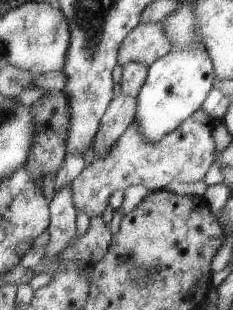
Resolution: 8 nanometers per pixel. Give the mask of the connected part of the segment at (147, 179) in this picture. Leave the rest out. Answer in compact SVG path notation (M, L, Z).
M202 109L196 110L174 131L165 135L158 143L151 144L141 136L135 121L132 122L108 155L102 159L95 157L69 185L73 206L78 212L84 212L89 219L102 217L110 195L118 189L125 190L127 187L142 184L155 192L165 190L166 185L172 181L190 183L204 180L204 175L216 159L212 138L213 123L214 120L208 119Z

